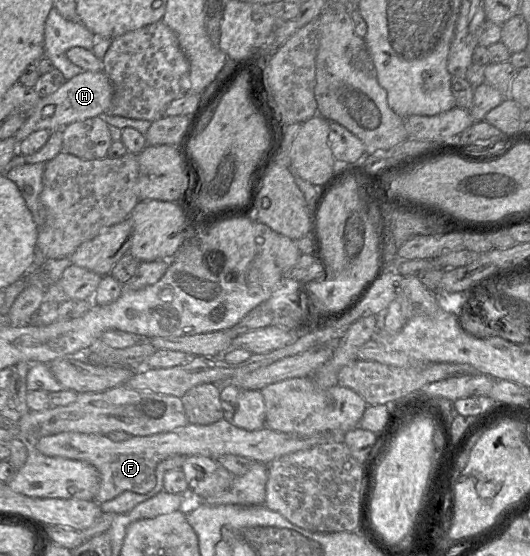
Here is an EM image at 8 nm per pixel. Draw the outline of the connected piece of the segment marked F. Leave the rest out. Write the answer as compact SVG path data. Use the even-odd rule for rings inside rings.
M223 418L210 425L189 423L170 432L133 436L121 442L113 442L106 435L62 432L40 438L35 446L43 455L84 461L94 466L100 478L99 490L94 501L101 504L126 491L137 494L150 492L156 485L157 464L172 455L199 455L217 459L222 455L232 454L270 464L285 454L310 449L318 444L344 442L345 433L342 430L326 430L305 436L272 430L267 426L247 431Z

